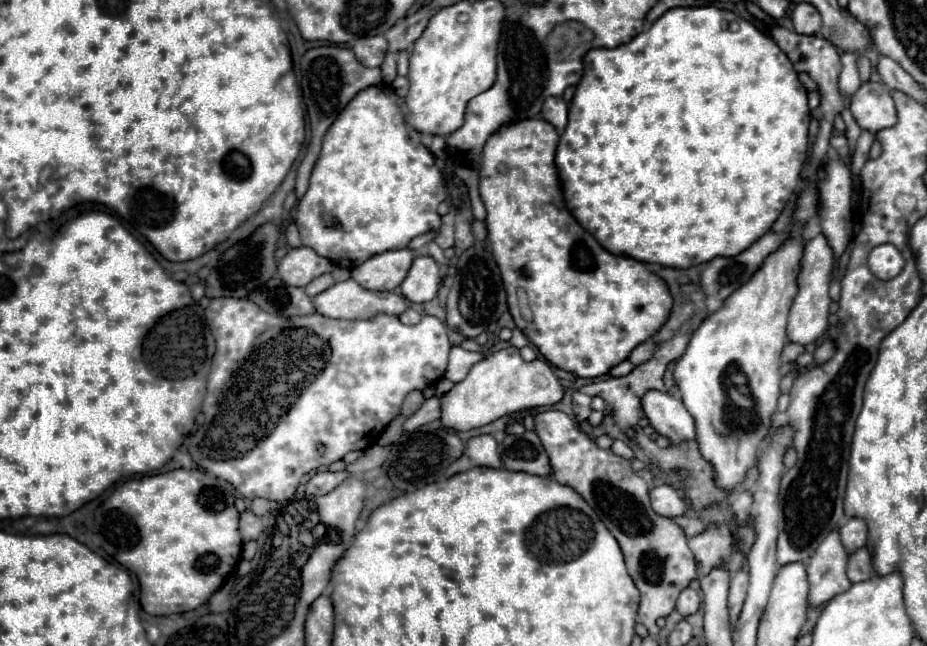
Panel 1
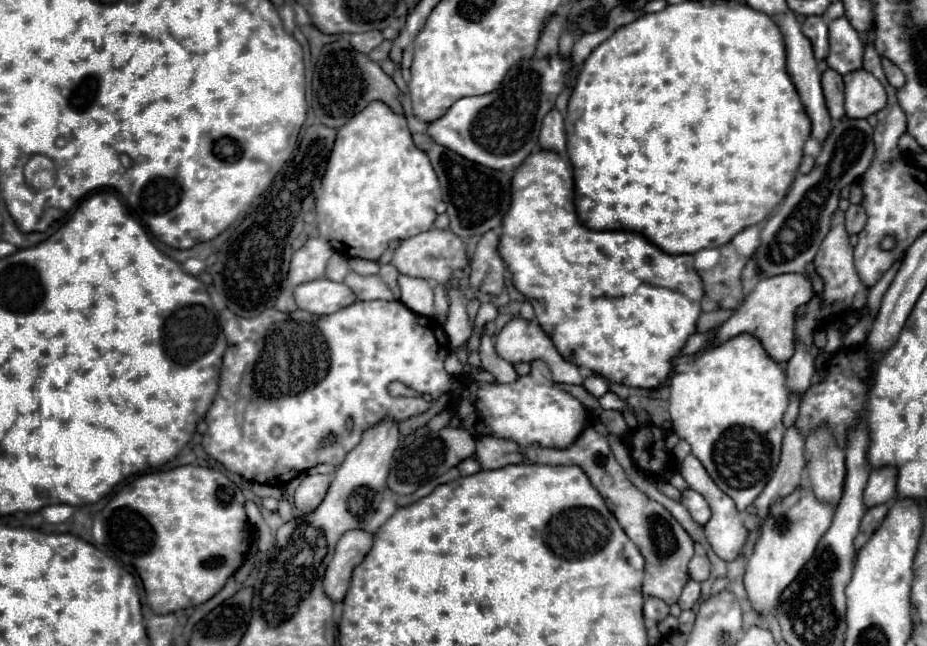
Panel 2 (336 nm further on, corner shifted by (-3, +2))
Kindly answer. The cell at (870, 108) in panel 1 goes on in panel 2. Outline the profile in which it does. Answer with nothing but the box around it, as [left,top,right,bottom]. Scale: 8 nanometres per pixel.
[843,69,887,119]

